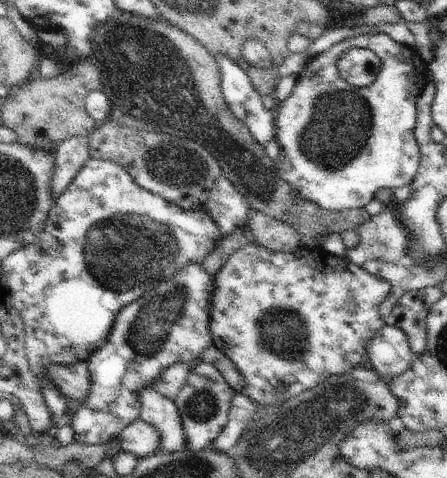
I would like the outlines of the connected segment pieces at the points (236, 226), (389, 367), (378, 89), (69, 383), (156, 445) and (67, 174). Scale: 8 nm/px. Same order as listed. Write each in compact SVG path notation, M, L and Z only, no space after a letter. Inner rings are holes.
M224 176L210 190L202 210L216 222L220 232L224 234L222 237L249 225L251 207L248 200Z
M385 325L368 342L366 358L375 372L389 382L407 372L419 356L411 350L402 330Z
M386 34L348 38L316 55L298 75L290 97L274 110L275 140L280 146L280 158L274 163L277 176L284 180L304 201L315 203L325 211L346 211L364 208L382 188L395 191L409 186L417 176L421 160L414 129L417 121L417 101L430 80L428 63L416 48L404 47ZM352 48L372 49L380 56L381 71L377 80L365 88L355 88L339 76L338 62Z
M87 362L76 365L57 365L50 368L42 377L48 384L57 387L67 398L84 402L89 396L91 375Z
M138 418L126 426L116 438L123 452L134 454L138 460L154 455L160 449L160 432L154 426Z
M75 135L56 147L57 167L51 183L54 199L57 200L67 190L89 157L90 139L86 136Z

